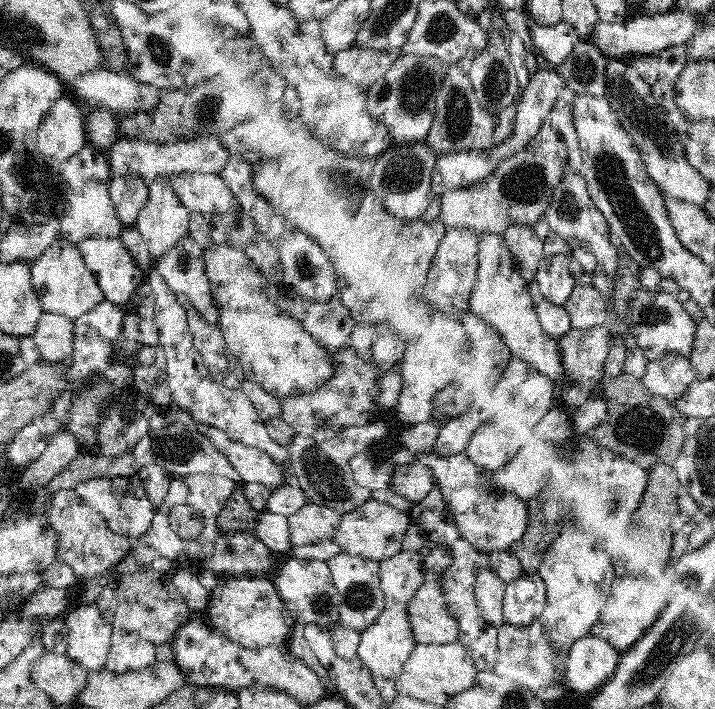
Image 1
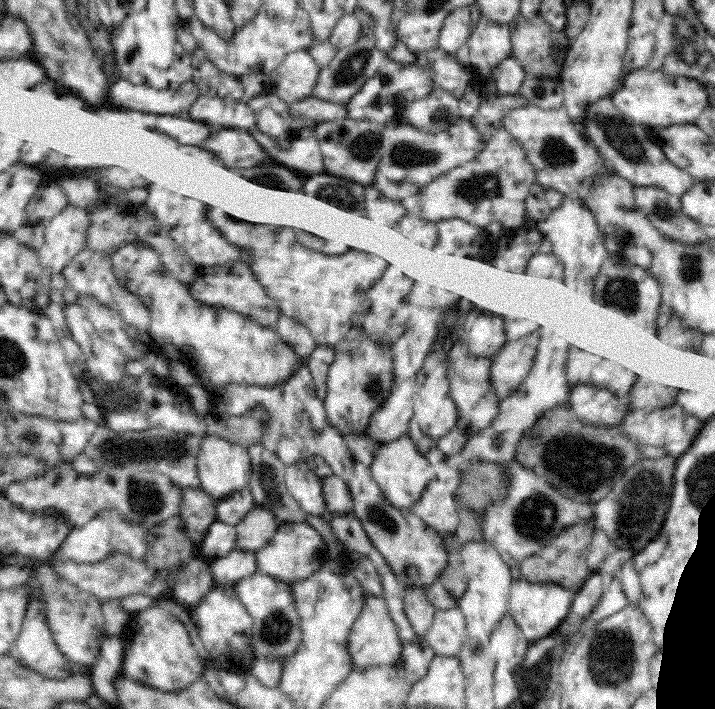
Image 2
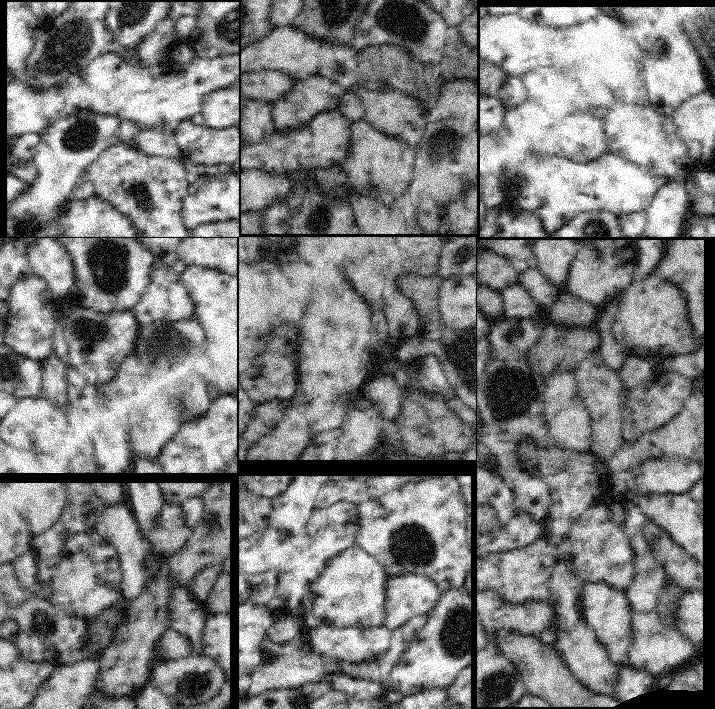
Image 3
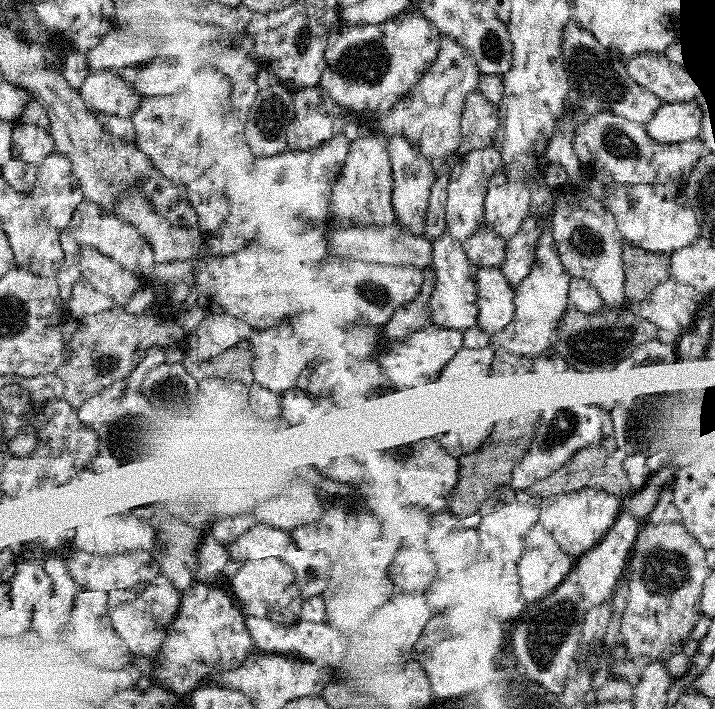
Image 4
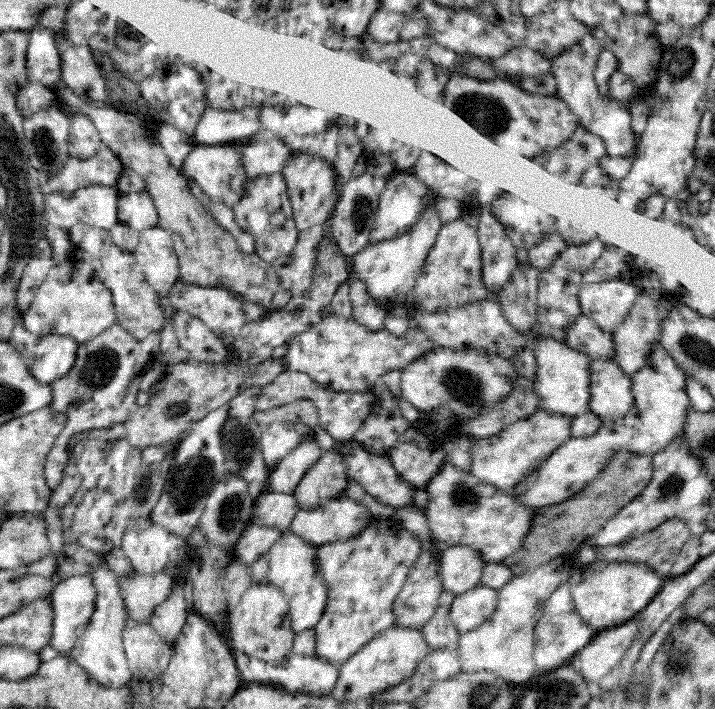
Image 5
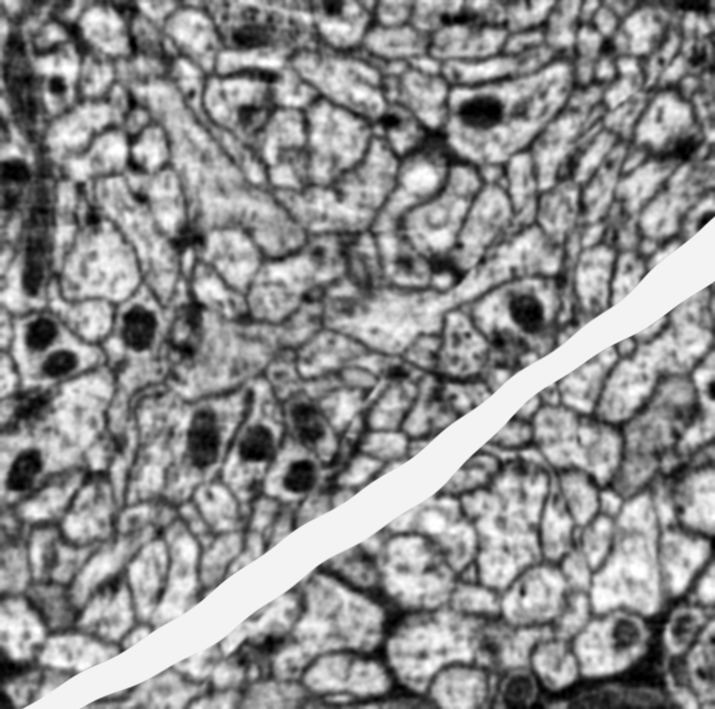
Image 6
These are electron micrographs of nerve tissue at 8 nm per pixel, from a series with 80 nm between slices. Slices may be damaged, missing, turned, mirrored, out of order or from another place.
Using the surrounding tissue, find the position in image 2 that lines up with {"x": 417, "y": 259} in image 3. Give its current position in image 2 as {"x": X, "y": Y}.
{"x": 278, "y": 436}

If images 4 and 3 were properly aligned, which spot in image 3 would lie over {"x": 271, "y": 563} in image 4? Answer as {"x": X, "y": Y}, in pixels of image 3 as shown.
{"x": 577, "y": 270}

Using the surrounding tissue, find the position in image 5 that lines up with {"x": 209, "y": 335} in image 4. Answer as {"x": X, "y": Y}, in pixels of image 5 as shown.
{"x": 281, "y": 386}

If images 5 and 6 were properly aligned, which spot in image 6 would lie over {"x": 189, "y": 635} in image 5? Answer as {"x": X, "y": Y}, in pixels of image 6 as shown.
{"x": 319, "y": 585}

